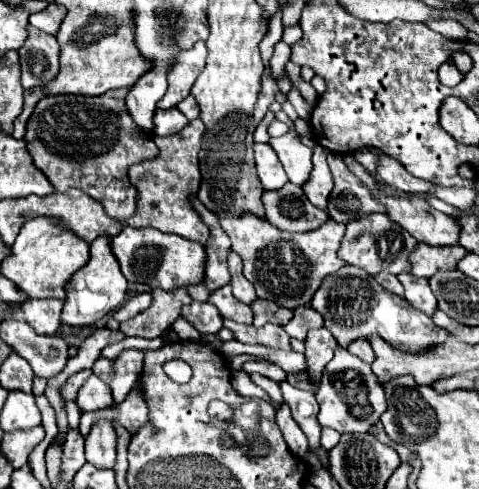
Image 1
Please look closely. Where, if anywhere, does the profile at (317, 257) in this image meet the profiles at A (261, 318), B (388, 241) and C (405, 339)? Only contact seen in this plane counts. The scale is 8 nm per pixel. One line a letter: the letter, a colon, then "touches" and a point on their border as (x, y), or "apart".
A: touches (275, 303)
B: touches (339, 247)
C: touches (323, 279)

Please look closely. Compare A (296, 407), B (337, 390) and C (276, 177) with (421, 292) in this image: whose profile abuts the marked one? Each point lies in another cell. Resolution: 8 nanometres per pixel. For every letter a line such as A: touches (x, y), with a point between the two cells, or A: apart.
A: apart
B: apart
C: apart

